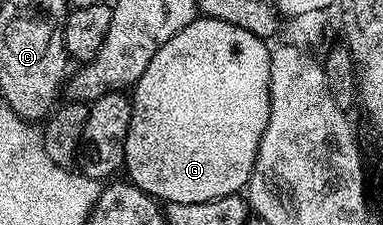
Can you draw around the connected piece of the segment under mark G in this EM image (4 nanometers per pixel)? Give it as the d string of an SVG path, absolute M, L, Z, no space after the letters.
M199 16L188 23L168 44L152 56L148 68L144 68L144 76L135 82L132 87L130 98L130 123L128 124L128 136L126 137L126 161L124 163L125 173L133 185L139 186L142 191L155 200L161 200L169 204L200 204L208 200L223 198L229 194L238 194L245 191L250 183L250 173L256 160L256 152L260 148L260 140L264 136L264 128L268 124L270 115L270 52L271 47L263 39L248 32L244 28L236 28L236 24L228 24L224 20L216 20Z

